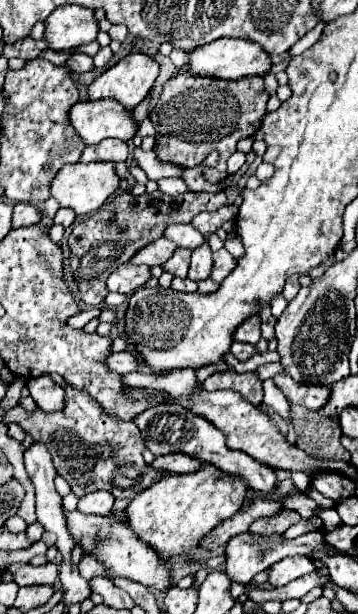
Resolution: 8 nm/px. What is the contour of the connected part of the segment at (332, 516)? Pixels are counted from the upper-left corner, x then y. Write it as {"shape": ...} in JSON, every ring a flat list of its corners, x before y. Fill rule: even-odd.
{"shape":[[330,508,330,510,320,510,320,518,322,518,326,530,332,530,332,528,336,528,336,526,342,524,342,522,340,522,340,516,338,516,338,512,336,512,334,508]]}

